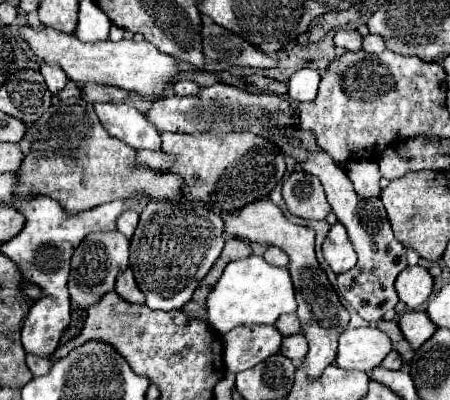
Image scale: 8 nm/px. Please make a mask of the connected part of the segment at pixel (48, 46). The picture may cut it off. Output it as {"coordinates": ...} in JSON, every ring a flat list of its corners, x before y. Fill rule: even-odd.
{"coordinates":[[22,26,20,36,28,42,30,50,40,60,44,60,46,64,58,64,70,80,80,84,96,82,96,84,118,86,138,96,162,96,172,76,180,72,176,58,162,54,156,46,152,46,146,40,144,42,134,42,134,40,82,42,74,34,64,34,48,26,42,26,36,30,30,26]]}

